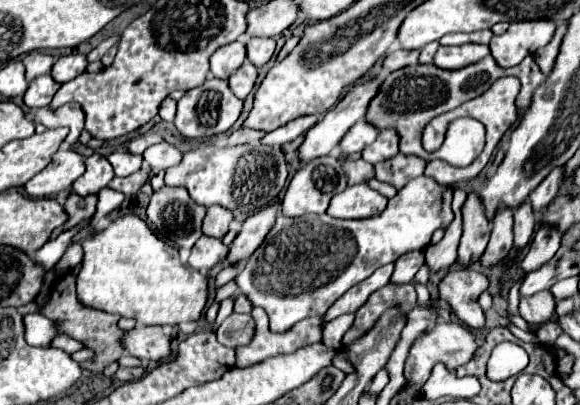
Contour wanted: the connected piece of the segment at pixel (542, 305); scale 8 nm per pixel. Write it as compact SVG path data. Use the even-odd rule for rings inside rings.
M548 290L520 298L520 316L528 324L546 324L554 316L554 308L556 300Z

